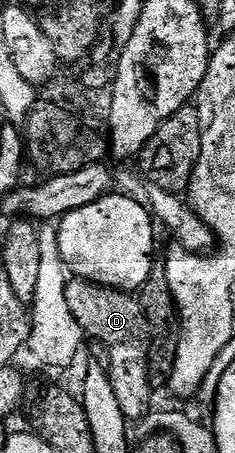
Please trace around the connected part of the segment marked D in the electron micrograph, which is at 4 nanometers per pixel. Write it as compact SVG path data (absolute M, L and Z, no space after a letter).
M73 278L66 283L67 306L71 306L71 314L79 322L82 333L93 340L98 340L109 355L107 371L111 378L111 390L115 390L115 398L119 402L119 410L123 410L126 421L136 422L150 411L149 399L155 392L155 386L149 381L149 323L141 309L141 301L136 295L120 292L118 288L105 288L102 284L93 284L89 280Z

